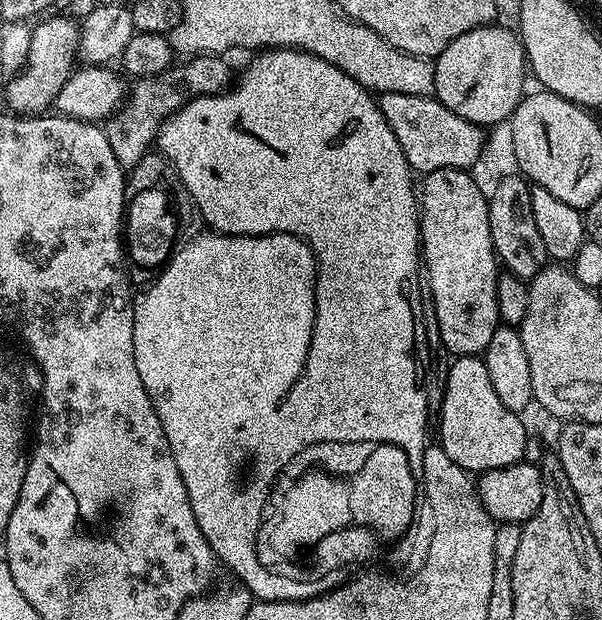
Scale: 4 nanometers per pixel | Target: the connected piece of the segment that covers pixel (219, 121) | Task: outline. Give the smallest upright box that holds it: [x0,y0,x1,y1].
[133,48,431,561]

